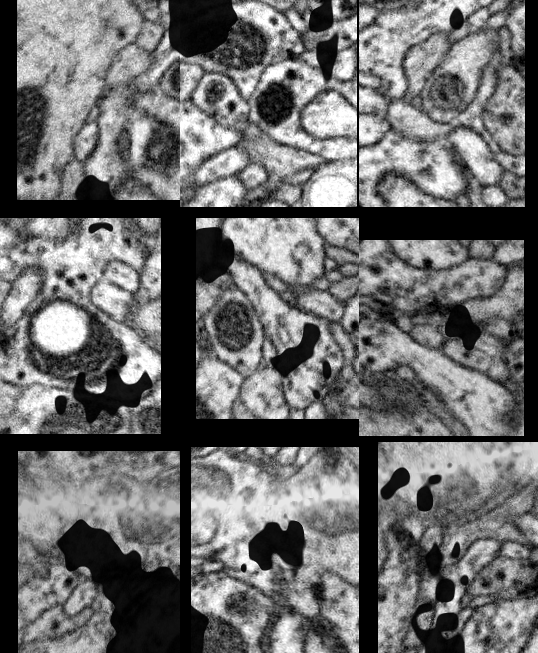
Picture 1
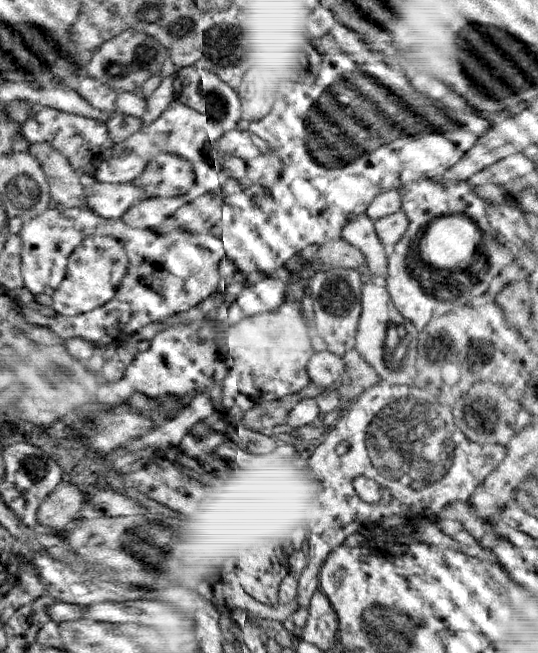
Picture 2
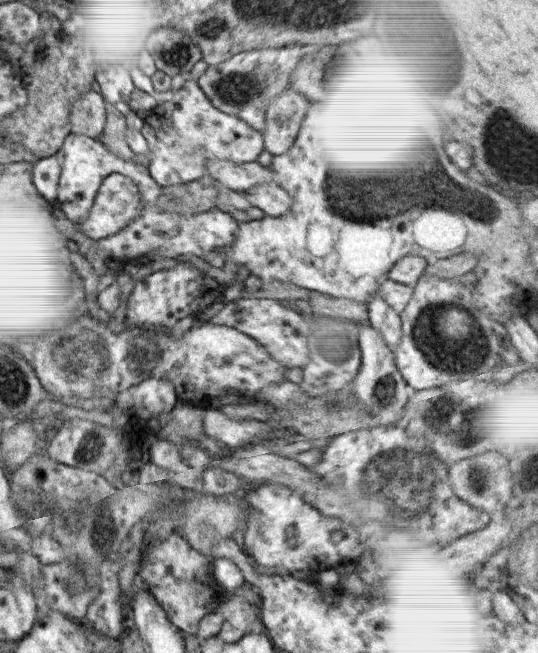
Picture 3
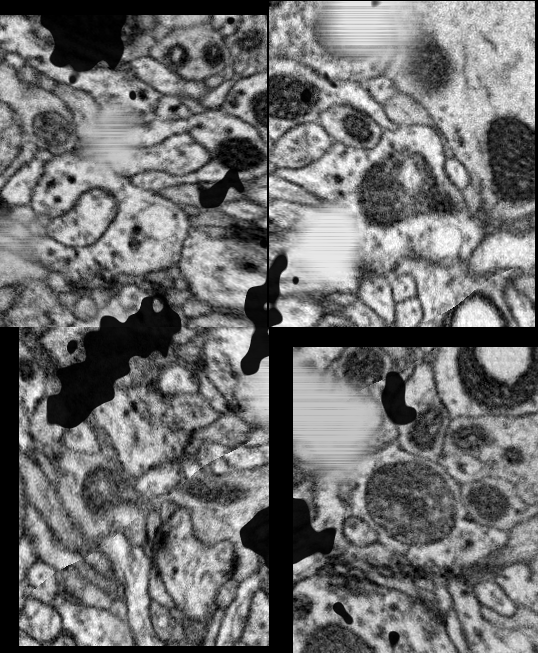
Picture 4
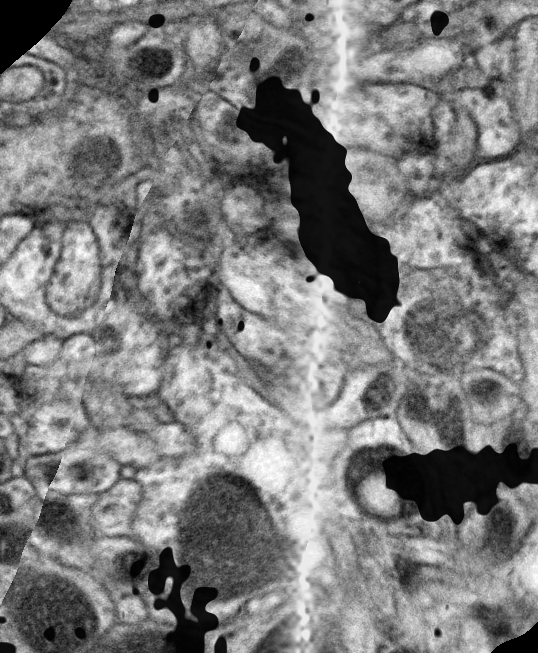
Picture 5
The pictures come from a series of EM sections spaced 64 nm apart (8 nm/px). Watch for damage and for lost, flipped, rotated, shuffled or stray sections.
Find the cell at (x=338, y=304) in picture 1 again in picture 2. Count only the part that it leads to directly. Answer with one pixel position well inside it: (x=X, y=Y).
(x=264, y=297)

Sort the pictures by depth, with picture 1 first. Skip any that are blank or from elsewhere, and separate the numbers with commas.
1, 4, 2, 5, 3

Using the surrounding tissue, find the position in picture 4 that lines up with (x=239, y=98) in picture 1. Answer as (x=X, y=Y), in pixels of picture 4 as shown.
(x=283, y=143)

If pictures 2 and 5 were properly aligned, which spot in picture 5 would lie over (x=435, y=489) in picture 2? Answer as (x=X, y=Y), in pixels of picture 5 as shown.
(x=494, y=317)

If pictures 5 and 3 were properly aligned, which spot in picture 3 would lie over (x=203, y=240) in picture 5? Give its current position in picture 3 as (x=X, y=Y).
(x=160, y=344)

